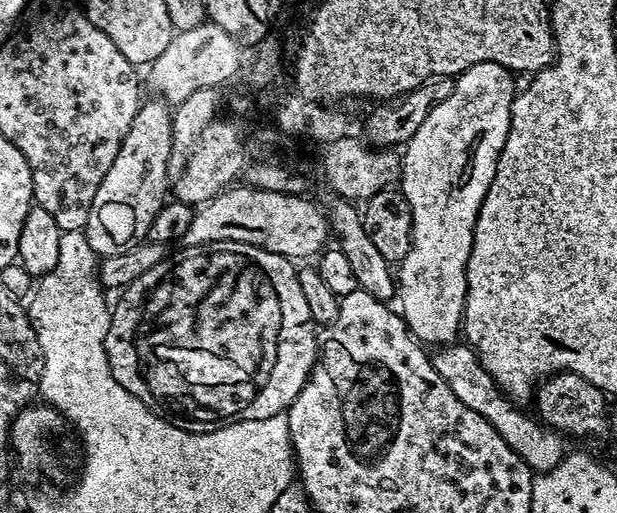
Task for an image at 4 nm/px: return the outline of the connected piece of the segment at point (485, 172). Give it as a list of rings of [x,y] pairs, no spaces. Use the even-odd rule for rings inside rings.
[[[478,63],[469,69],[465,69],[454,80],[455,83],[449,97],[445,97],[439,104],[433,105],[428,116],[425,117],[425,121],[417,129],[417,133],[414,133],[412,139],[402,148],[397,187],[398,190],[402,191],[405,201],[409,201],[409,209],[411,210],[411,248],[403,262],[398,264],[397,267],[397,303],[400,303],[398,306],[401,308],[403,320],[407,322],[407,328],[419,340],[420,344],[450,345],[460,338],[465,297],[467,296],[467,262],[469,261],[469,253],[473,249],[477,213],[485,201],[485,193],[489,193],[489,185],[493,181],[495,170],[497,169],[497,161],[501,157],[501,149],[505,149],[505,137],[509,137],[511,106],[517,94],[515,79],[516,76],[512,72],[496,63]]]

